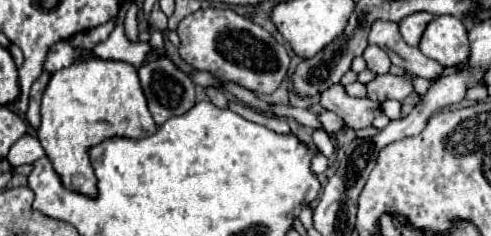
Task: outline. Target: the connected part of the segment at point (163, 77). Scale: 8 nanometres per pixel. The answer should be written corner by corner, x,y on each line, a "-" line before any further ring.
151,35
149,37
149,45
151,45
151,51
147,53
143,65
139,67
139,79
141,79
141,89
143,89
143,93
147,97
149,111
153,115
155,123
161,125
173,115
187,113
195,105
195,83
167,55
165,43
163,43
163,35

